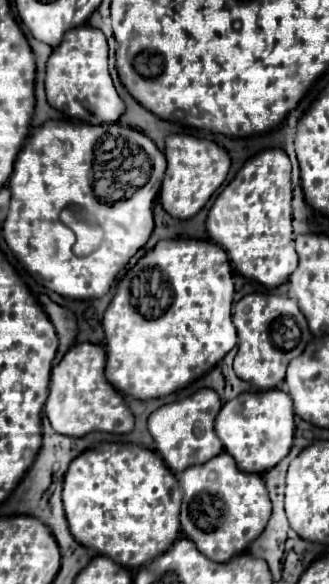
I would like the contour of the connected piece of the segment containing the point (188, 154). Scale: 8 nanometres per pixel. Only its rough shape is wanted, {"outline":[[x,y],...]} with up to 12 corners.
{"outline":[[168,134],[160,204],[192,218],[226,180],[216,142]]}

